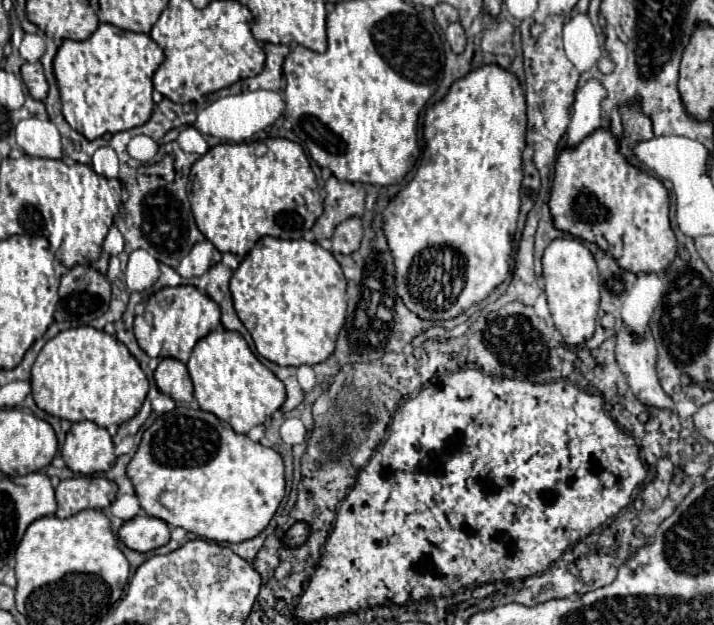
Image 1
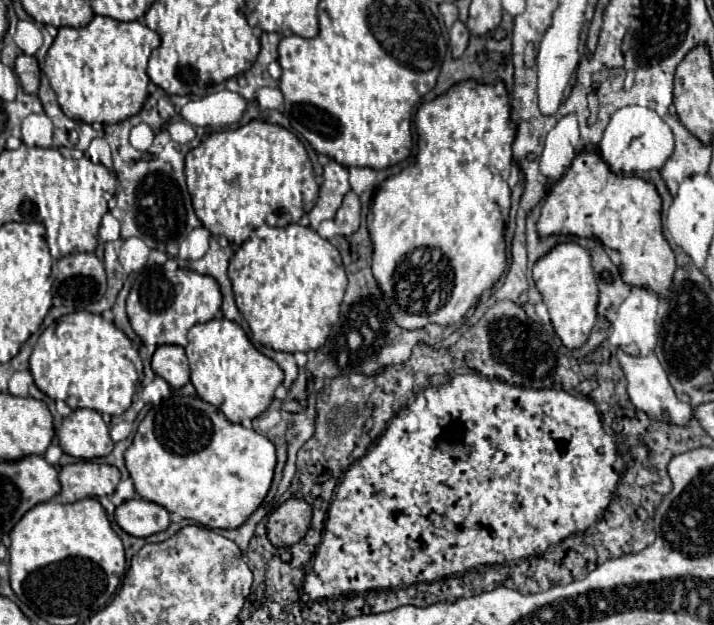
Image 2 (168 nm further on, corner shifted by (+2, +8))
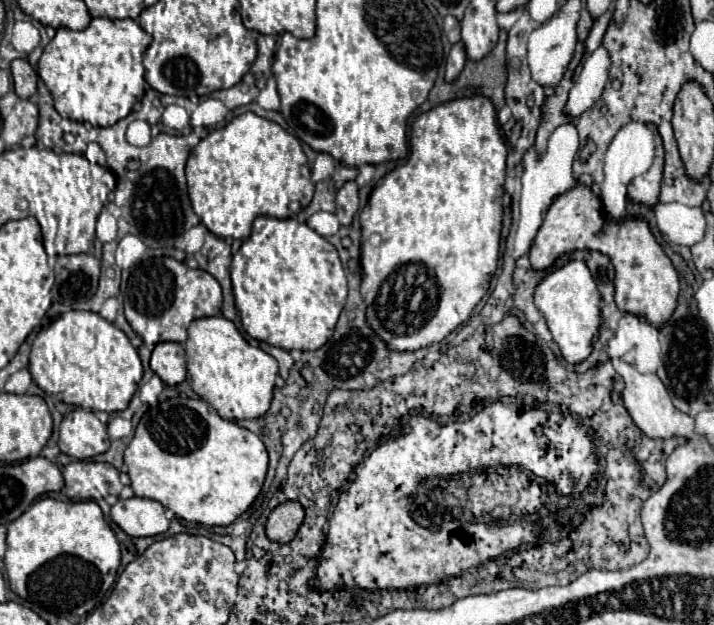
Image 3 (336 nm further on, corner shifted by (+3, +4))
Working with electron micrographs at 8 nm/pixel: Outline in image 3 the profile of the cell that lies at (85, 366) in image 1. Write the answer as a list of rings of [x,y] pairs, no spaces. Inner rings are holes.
[[[70,310],[38,332],[28,370],[46,394],[92,412],[124,410],[142,380],[140,356],[128,336],[100,314],[84,310]]]

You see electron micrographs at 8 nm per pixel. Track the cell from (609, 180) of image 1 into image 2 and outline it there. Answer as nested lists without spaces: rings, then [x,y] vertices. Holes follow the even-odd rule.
[[[597,150],[579,152],[569,170],[547,192],[537,230],[541,236],[573,234],[597,238],[611,250],[607,254],[627,284],[647,286],[659,296],[669,294],[675,254],[663,236],[661,196],[651,182],[613,172]]]

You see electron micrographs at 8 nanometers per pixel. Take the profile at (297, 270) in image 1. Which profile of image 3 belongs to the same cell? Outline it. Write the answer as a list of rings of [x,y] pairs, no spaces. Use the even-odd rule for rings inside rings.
[[[258,216],[254,220],[252,234],[242,242],[240,250],[232,258],[230,274],[242,326],[252,338],[282,350],[298,348],[304,352],[318,350],[332,336],[346,302],[346,274],[336,248],[324,236],[318,236],[312,228],[308,228],[308,224],[300,224],[294,218],[278,220],[270,216]]]

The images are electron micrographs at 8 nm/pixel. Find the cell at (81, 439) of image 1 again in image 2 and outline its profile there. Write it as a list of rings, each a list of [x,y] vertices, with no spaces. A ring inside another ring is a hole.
[[[73,410],[63,420],[57,438],[63,452],[79,460],[103,458],[115,446],[109,436],[109,426],[95,410]]]

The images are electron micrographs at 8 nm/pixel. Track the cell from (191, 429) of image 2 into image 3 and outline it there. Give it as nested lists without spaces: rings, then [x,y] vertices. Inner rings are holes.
[[[178,394],[142,416],[124,452],[124,464],[136,496],[152,498],[190,522],[228,526],[260,494],[268,452],[254,432],[220,418],[208,402]]]

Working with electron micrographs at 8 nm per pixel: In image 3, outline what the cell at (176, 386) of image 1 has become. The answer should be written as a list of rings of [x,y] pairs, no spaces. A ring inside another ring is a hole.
[[[160,342],[152,352],[150,366],[168,386],[184,382],[186,380],[184,346],[178,342]]]

